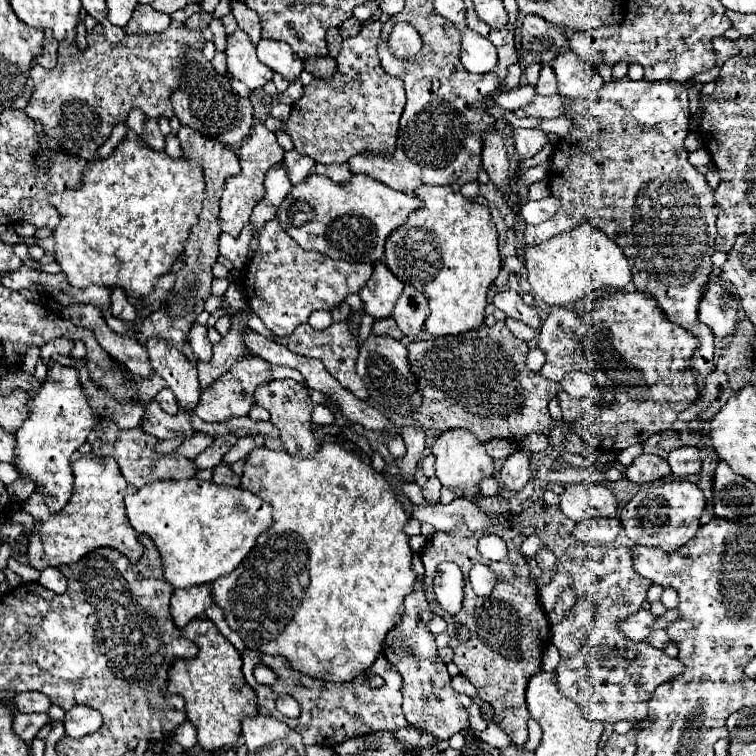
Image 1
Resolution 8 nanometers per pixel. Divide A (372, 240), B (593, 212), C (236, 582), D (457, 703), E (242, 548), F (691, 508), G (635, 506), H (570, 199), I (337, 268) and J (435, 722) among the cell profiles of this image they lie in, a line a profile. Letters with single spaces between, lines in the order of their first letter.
A
B H
C
D J
E
F G
I

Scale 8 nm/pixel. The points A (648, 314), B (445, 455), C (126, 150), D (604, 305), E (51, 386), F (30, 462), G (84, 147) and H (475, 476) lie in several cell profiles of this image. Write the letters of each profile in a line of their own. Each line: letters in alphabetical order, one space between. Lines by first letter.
A D
B H
C
E F
G

